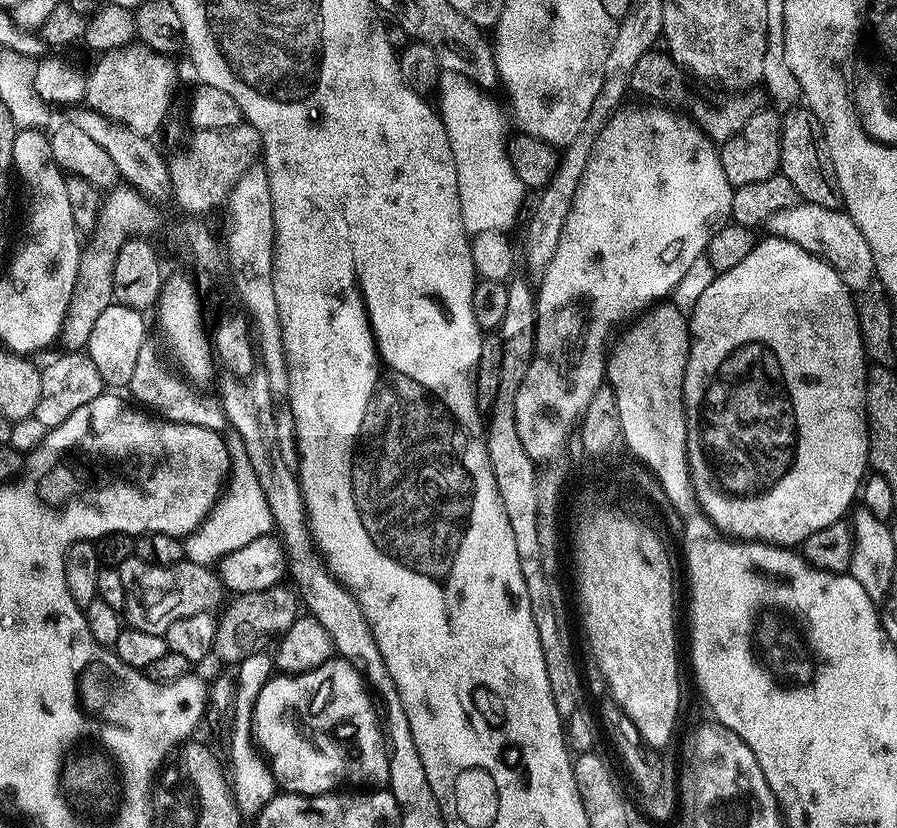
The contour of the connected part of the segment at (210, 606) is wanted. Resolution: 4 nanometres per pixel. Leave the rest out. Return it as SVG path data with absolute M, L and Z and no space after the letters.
M133 554L130 559L120 564L119 569L122 578L122 590L124 591L122 616L127 627L134 630L146 630L146 634L163 636L166 630L170 630L170 626L174 626L174 622L178 622L178 618L190 618L190 614L212 612L215 609L215 604L218 603L217 605L219 605L221 603L222 585L219 577L211 567L203 564L195 564L183 559L174 566L150 566Z

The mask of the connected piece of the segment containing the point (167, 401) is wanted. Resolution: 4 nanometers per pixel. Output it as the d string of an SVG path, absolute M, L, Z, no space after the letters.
M145 342L142 350L138 350L138 362L134 366L134 374L130 377L127 391L129 393L132 392L133 397L131 396L131 399L135 401L141 409L155 414L161 420L169 420L172 424L189 424L191 428L209 428L212 432L223 433L226 428L226 421L221 405L216 402L210 404L206 400L199 400L199 398L187 388L189 385L185 383L183 379L180 380L171 376L171 374L160 365L155 352L152 350L152 344Z

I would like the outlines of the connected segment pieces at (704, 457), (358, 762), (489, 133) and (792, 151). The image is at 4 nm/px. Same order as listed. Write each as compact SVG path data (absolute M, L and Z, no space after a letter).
M765 235L757 239L750 254L746 255L738 266L719 273L714 282L710 282L710 286L702 293L702 298L698 298L692 308L688 334L688 361L684 375L688 473L692 479L696 501L700 503L700 509L709 522L721 534L740 542L800 546L806 538L810 538L810 534L814 534L814 530L822 530L822 526L830 526L836 520L845 519L846 513L853 507L852 499L855 496L857 499L870 468L866 414L866 386L870 361L864 355L864 344L859 340L856 301L840 275L821 256L802 250L802 246L794 242Z
M333 658L313 672L273 675L266 686L262 686L258 702L254 702L252 732L261 753L267 754L266 759L277 785L283 791L299 796L332 794L343 789L340 788L343 784L387 785L390 752L386 747L386 732L377 705L375 708L372 700L373 693L364 677L349 660Z
M453 72L439 77L438 115L444 123L446 138L458 170L458 198L464 228L470 234L494 230L504 232L520 216L526 189L516 173L510 144L504 141L504 116L489 93L473 80Z
M806 106L789 108L780 122L780 170L779 175L790 178L794 190L798 190L805 204L817 204L823 208L839 209L842 201L834 170L826 166L828 147L818 118Z

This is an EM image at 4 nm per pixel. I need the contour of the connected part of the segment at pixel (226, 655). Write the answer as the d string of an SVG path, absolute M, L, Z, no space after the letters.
M273 586L265 592L241 592L233 595L232 604L225 603L224 613L219 613L211 655L217 656L224 664L238 666L246 658L265 651L269 647L268 643L271 645L286 630L290 630L298 615L298 596L291 587L284 587Z

